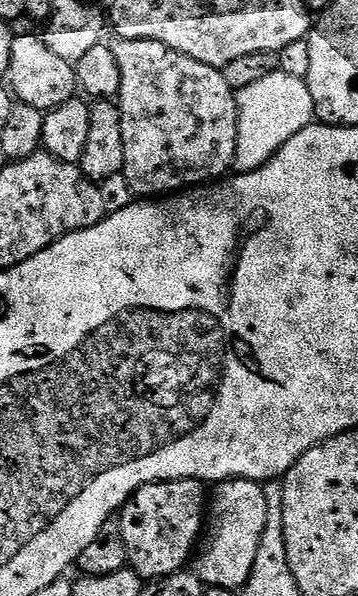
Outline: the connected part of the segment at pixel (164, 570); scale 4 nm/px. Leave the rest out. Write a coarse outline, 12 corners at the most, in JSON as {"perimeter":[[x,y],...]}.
{"perimeter":[[202,481],[143,485],[118,514],[142,579],[185,568],[206,529]]}

